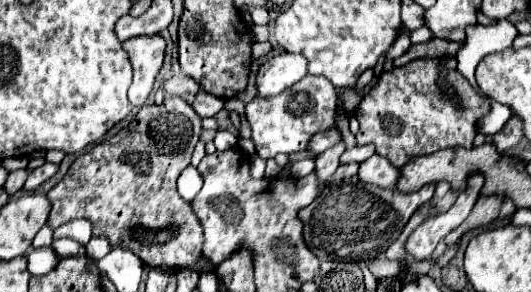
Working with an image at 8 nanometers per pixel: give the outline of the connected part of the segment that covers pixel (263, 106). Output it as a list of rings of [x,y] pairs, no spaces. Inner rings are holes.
[[[305,76],[297,84],[293,84],[287,92],[275,96],[273,100],[259,100],[247,104],[247,118],[253,130],[253,142],[255,152],[261,158],[275,158],[277,154],[293,154],[303,152],[309,146],[309,140],[315,132],[327,130],[333,126],[335,116],[335,104],[337,104],[337,90],[333,84],[327,84],[323,76]],[[297,94],[307,96],[307,106],[301,106],[297,102]]]

